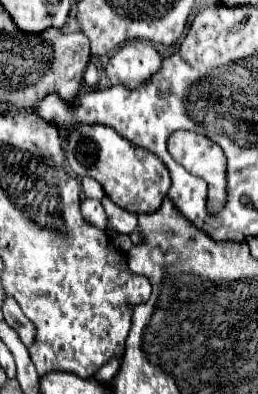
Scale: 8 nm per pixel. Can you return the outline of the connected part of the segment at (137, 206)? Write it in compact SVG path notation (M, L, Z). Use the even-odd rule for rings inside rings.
M104 124L72 128L66 146L66 160L78 176L90 176L98 180L106 196L116 206L132 214L156 212L170 188L168 168L156 154L132 144L130 140L122 138L114 128L108 128Z

